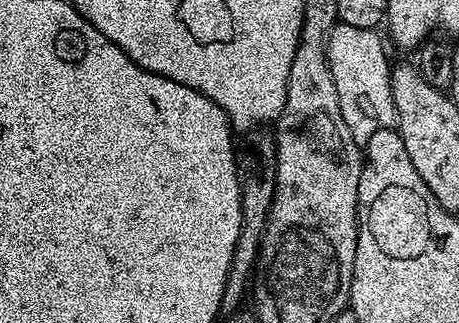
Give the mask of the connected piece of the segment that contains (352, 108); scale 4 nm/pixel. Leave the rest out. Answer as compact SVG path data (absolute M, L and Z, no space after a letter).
M337 23L326 41L328 68L334 78L339 110L356 144L366 146L378 129L395 125L391 63L388 64L384 44L375 29Z

